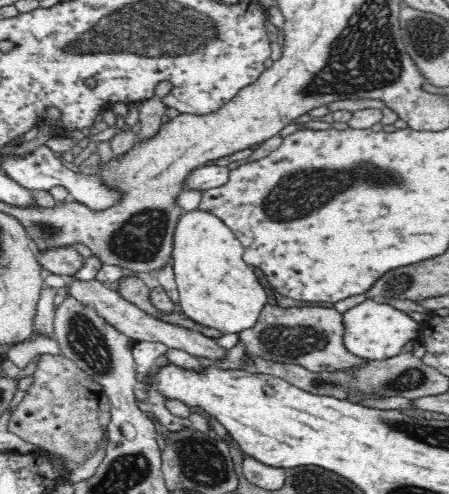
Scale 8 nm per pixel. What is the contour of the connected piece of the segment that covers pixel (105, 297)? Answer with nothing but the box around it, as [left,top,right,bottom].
[65,274,229,361]

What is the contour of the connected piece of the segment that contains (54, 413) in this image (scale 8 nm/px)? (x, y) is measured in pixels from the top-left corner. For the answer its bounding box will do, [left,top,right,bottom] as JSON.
[7,354,111,468]

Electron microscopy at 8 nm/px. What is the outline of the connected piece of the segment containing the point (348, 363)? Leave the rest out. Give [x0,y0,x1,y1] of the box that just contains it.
[239,304,369,375]

